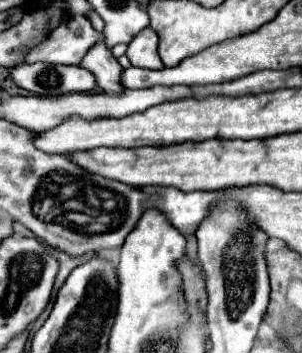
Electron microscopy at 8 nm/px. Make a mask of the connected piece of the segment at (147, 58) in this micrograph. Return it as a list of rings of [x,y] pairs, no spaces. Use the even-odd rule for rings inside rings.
[[[147,27],[143,29],[129,45],[127,57],[133,67],[143,67],[143,69],[163,69],[163,63],[157,55],[157,33]]]

